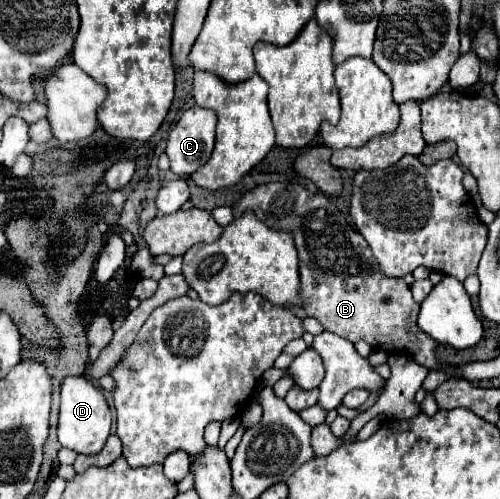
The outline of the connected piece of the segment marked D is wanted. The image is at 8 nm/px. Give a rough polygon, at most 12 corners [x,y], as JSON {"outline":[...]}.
{"outline":[[85,377],[61,381],[59,443],[103,449],[111,411]]}

